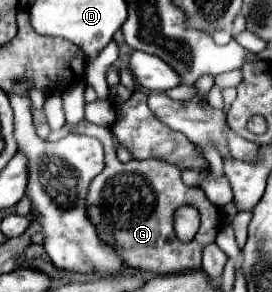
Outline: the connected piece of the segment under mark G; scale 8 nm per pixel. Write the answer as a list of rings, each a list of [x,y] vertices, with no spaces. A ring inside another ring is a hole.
[[[83,120],[83,124],[79,124],[75,130],[85,136],[95,136],[105,148],[105,168],[93,178],[87,194],[87,216],[97,228],[99,236],[105,242],[115,244],[115,250],[121,254],[129,268],[161,276],[201,270],[203,248],[215,240],[223,224],[221,208],[211,204],[203,190],[185,186],[181,182],[181,170],[175,166],[163,164],[161,160],[121,164],[115,156],[117,142],[109,128]],[[183,204],[193,204],[201,212],[201,228],[191,242],[181,242],[173,230],[173,214]]]

